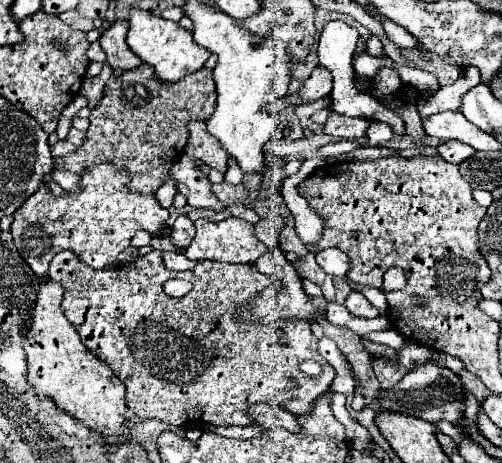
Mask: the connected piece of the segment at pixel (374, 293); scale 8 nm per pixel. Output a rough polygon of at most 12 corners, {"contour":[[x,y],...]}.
{"contour":[[355,285],[353,291],[363,291],[363,295],[387,315],[387,301],[381,289],[371,289],[365,285]]}

